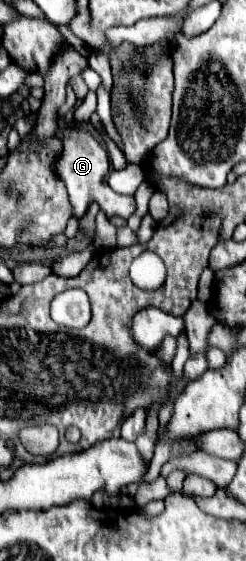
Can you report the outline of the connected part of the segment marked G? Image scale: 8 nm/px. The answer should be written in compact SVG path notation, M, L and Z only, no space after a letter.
M66 122L62 128L62 150L58 152L58 158L54 162L54 172L58 174L58 178L66 184L69 201L74 208L74 216L82 218L84 210L92 204L98 202L102 206L102 210L106 212L106 216L122 216L122 218L130 218L136 210L136 202L134 196L122 196L116 194L108 184L106 184L106 176L108 176L108 152L106 146L102 146L102 142L92 136L90 130L86 130L86 126L82 126L80 122Z

